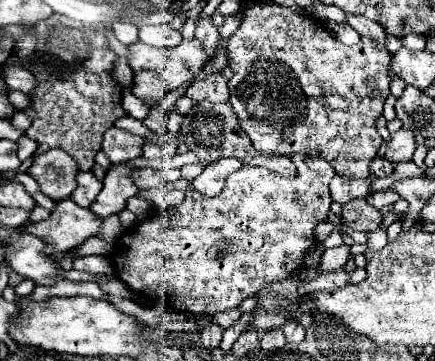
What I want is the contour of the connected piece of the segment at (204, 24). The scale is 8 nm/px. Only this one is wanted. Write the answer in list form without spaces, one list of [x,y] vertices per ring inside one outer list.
[[[199,16],[197,18],[197,30],[195,38],[199,38],[205,46],[205,52],[209,54],[209,60],[215,56],[215,46],[219,42],[219,30],[215,28],[213,20],[209,16]]]

